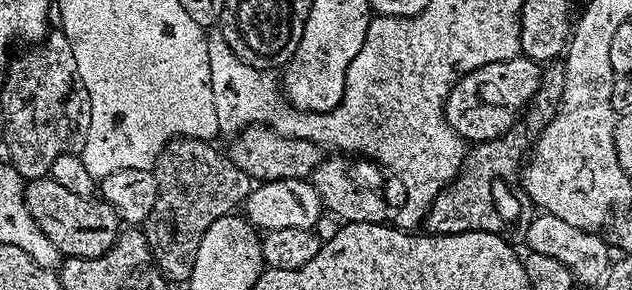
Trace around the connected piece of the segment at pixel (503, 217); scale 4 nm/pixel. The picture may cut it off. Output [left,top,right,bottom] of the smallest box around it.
[424,138,524,236]

